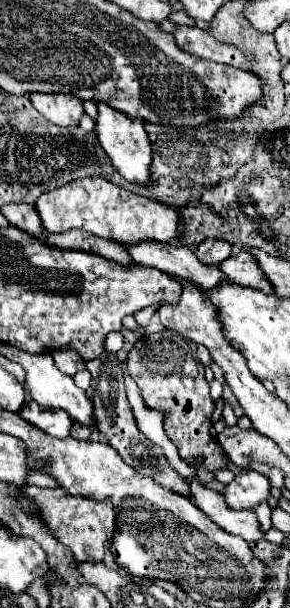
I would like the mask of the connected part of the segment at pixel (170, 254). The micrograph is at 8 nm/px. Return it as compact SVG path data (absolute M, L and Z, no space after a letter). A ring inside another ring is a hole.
M148 240L128 246L128 252L136 264L154 266L162 272L176 274L202 288L202 292L210 292L226 280L224 272L218 266L202 264L190 246L184 244L158 244L154 240Z

